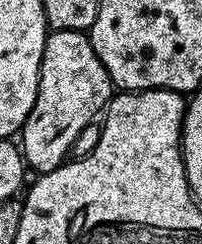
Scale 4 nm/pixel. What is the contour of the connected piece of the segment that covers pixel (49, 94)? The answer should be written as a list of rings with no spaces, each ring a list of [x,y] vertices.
[[[54,30],[45,39],[39,88],[35,104],[19,131],[19,149],[30,171],[37,170],[38,175],[51,172],[70,157],[69,149],[77,142],[77,137],[89,126],[93,117],[100,115],[113,97],[115,87],[109,79],[107,68],[95,56],[95,48],[89,42],[88,33],[80,30]]]

